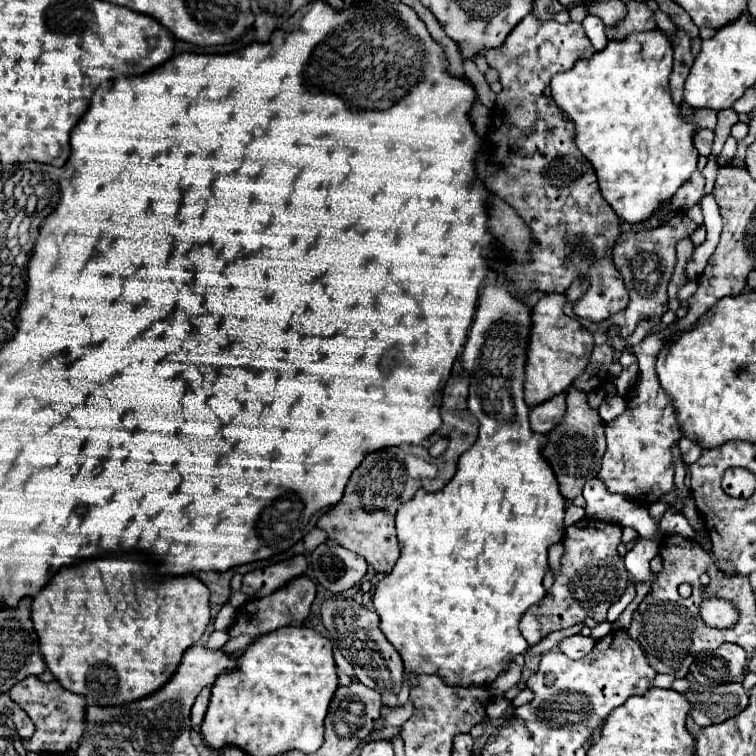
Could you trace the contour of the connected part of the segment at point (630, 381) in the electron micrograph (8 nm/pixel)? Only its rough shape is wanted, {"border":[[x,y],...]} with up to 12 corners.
{"border":[[638,364],[623,368],[613,380],[618,393],[625,396],[637,378]]}

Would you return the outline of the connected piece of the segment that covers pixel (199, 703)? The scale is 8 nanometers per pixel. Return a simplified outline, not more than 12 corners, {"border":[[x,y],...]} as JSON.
{"border":[[204,689],[192,707],[192,725],[200,725],[210,701]]}

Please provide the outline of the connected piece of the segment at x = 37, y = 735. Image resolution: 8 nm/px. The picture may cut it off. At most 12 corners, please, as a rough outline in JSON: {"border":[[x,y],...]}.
{"border":[[36,677],[8,695],[36,727],[28,751],[58,755],[84,735],[82,695]]}

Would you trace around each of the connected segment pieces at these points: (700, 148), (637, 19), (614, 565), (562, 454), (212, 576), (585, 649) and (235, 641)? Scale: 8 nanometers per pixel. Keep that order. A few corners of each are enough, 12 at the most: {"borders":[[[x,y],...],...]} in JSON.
{"borders":[[[696,129],[692,141],[700,155],[710,157],[714,131]],[[626,3],[626,17],[606,27],[608,39],[622,41],[630,33],[658,29],[646,3]],[[580,519],[564,533],[546,599],[520,619],[536,645],[586,617],[606,619],[630,573],[622,527]],[[576,387],[564,419],[546,433],[548,459],[566,499],[600,471],[604,421]],[[198,573],[210,589],[210,603],[228,603],[232,589],[226,573]],[[566,637],[558,649],[570,659],[582,659],[594,647],[592,637]],[[248,635],[231,638],[224,649],[232,656],[243,651],[251,642]]]}

